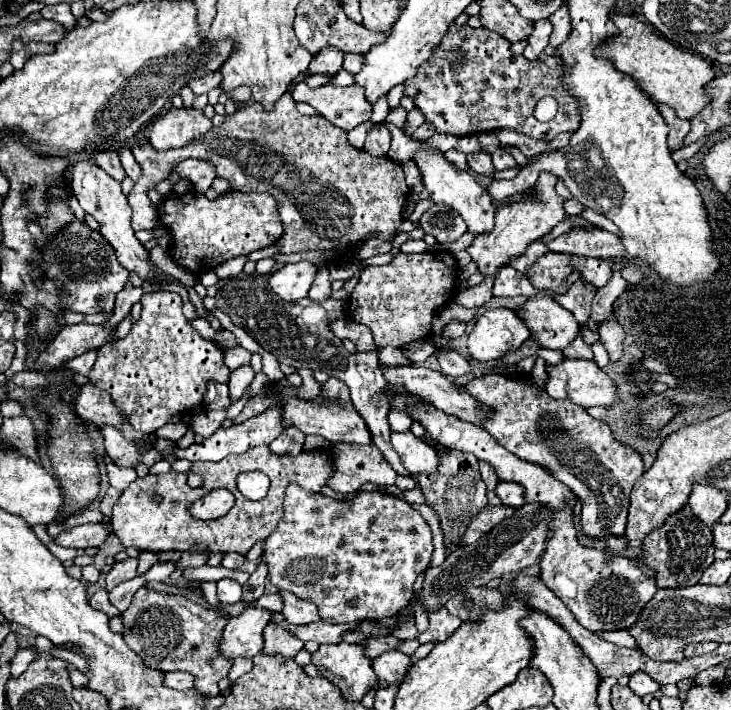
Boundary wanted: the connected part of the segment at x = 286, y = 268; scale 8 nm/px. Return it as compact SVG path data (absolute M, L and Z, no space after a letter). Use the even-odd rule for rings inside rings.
M311 261L283 265L269 277L269 285L281 299L289 303L297 303L299 299L307 297L317 271L319 267L313 265Z

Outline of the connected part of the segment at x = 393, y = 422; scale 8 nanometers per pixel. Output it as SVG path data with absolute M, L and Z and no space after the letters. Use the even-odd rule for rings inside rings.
M389 411L387 419L389 419L389 427L393 431L409 431L409 427L413 423L413 419L407 413L401 413L401 411Z

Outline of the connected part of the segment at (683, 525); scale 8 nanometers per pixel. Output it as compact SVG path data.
M691 507L679 509L675 515L669 515L663 527L651 531L641 543L643 553L637 555L639 563L655 571L655 585L659 589L677 589L677 587L691 587L697 585L703 571L715 561L713 553L713 531L695 519Z

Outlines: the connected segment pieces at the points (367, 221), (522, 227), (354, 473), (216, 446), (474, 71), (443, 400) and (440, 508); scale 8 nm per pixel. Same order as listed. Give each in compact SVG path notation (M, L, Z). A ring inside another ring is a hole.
M293 85L275 111L263 111L259 103L249 103L233 115L225 115L219 127L211 127L205 135L187 147L171 151L155 151L149 141L131 145L135 161L143 173L135 181L127 201L133 209L131 225L134 231L156 226L158 214L152 208L147 191L167 179L177 163L195 157L211 161L217 167L217 177L231 181L235 191L271 193L279 203L283 235L281 251L311 251L337 249L341 243L357 245L369 231L379 231L383 241L391 241L397 225L403 221L401 211L407 199L405 175L399 163L389 157L373 157L363 149L355 149L347 141L347 133L335 127L325 117L303 117L295 109Z
M543 171L537 179L535 191L525 193L525 197L517 203L507 203L501 205L495 211L495 227L487 233L487 235L477 235L473 239L473 243L467 247L467 253L473 257L473 261L477 261L479 271L483 275L495 275L501 267L507 265L507 261L511 257L519 257L527 245L535 239L541 239L543 235L547 235L557 223L561 223L567 213L563 209L563 197L557 195L555 185L557 185L557 177L553 173ZM533 199L539 199L539 203L535 203Z
M307 435L305 451L323 451L323 447L325 447L327 453L331 453L335 457L335 475L329 479L329 487L333 487L339 493L353 493L353 491L357 491L365 483L389 487L397 479L397 473L383 459L383 455L379 453L379 449L375 445L359 447L359 445L351 445L351 443L329 443L327 439L323 439L319 435Z
M275 407L275 409L269 409L269 411L265 411L265 413L261 413L261 415L257 415L257 417L251 417L251 419L247 419L247 421L243 421L243 423L239 423L239 425L231 425L231 427L221 427L221 429L217 429L211 437L207 437L203 443L193 443L191 447L187 447L187 449L179 449L179 447L175 447L173 449L173 455L177 457L177 459L189 459L191 463L195 463L195 461L213 461L213 463L217 463L217 461L221 461L223 457L227 457L227 455L231 455L231 453L245 453L247 449L251 449L251 447L257 447L257 445L269 445L273 439L277 439L285 429L287 429L287 425L283 425L281 423L281 411Z
M463 25L457 29L457 39L443 39L439 51L431 57L431 61L423 63L419 71L415 73L415 79L409 79L405 83L405 95L409 95L415 103L415 107L425 115L429 123L435 125L437 133L451 133L451 135L479 135L479 133L491 133L499 129L513 129L517 133L541 139L541 141L553 141L559 133L573 133L579 127L579 105L575 99L569 97L569 93L561 85L561 65L559 59L549 57L543 53L543 57L529 61L523 55L511 53L511 43L503 39L501 35L495 35L487 31L485 27L471 29ZM551 95L559 103L559 111L555 119L549 123L539 123L533 117L535 103Z
M407 365L407 367L385 367L383 369L383 375L389 383L403 383L411 393L431 401L437 409L441 409L443 413L447 415L453 415L457 419L463 419L463 421L469 421L469 423L475 423L479 427L483 427L483 415L487 415L487 411L479 411L479 403L475 403L475 399L471 399L471 395L467 395L467 391L463 391L463 387L457 387L457 383L439 373L439 371L433 371L433 369L427 369L427 367L419 367L419 365Z
M431 443L435 453L439 455L439 471L435 475L417 475L417 485L423 491L429 507L439 515L441 529L445 539L449 539L453 545L459 543L459 537L465 533L471 519L487 505L487 487L479 475L479 465L475 455L451 451L451 449L439 449L437 443Z

